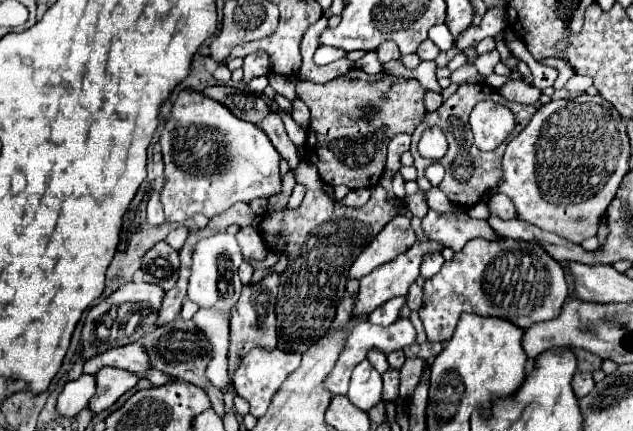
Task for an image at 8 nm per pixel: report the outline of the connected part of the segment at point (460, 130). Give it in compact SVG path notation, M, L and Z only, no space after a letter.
M461 84L457 88L455 94L451 94L439 110L435 112L429 112L425 116L425 120L417 126L417 130L413 132L413 140L411 140L411 154L415 158L415 168L419 172L419 178L417 178L417 184L421 190L431 190L431 184L429 180L425 178L425 168L431 164L431 160L427 158L421 158L419 150L417 150L417 142L421 138L421 134L433 126L439 126L449 142L449 150L443 158L439 158L439 164L445 166L445 178L443 182L437 186L441 192L445 192L447 196L451 196L451 202L457 204L457 206L475 206L483 194L491 188L495 188L495 184L501 180L501 158L503 158L503 152L505 152L505 144L501 144L499 148L495 148L495 152L479 152L479 148L475 146L473 142L473 136L471 136L471 128L469 128L469 112L471 112L471 106L475 106L479 100L493 100L493 102L499 102L505 106L505 100L503 96L491 88L489 84Z

